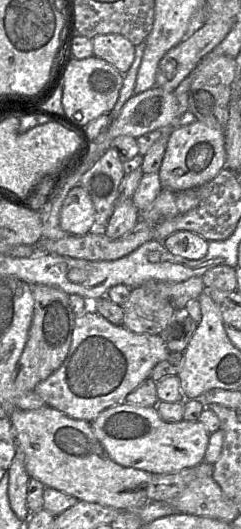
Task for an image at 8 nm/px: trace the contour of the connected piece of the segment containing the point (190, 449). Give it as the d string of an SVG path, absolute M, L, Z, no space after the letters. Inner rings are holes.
M127 401L105 409L91 426L113 461L152 474L175 473L202 463L210 438L209 432L198 420L165 422L157 407L135 406Z

